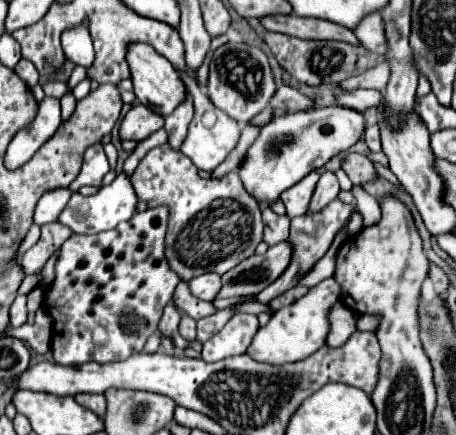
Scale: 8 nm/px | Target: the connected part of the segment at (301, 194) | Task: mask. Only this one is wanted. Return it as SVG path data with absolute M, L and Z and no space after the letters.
M312 171L308 177L304 177L302 181L298 181L294 187L290 187L288 191L282 193L282 203L286 207L288 217L296 217L296 215L306 215L308 211L308 203L310 197L314 193L314 187L318 183L320 175L316 171Z

